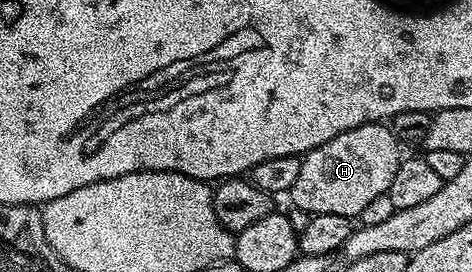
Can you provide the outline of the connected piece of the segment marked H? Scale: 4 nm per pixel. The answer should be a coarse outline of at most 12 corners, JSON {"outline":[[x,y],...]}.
{"outline":[[386,122],[302,156],[289,192],[308,215],[359,217],[393,185]]}

